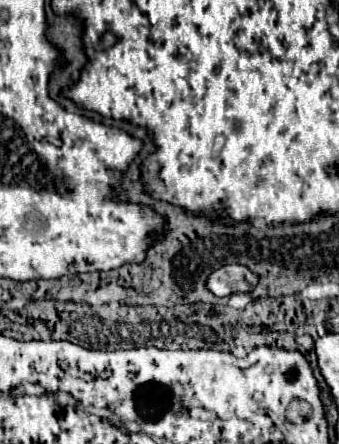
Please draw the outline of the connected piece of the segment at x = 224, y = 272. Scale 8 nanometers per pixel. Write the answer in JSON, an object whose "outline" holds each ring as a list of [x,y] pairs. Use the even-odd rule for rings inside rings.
{"outline":[[[227,265],[211,271],[207,275],[207,289],[217,297],[227,297],[231,293],[249,293],[257,285],[257,275],[243,265]]]}

